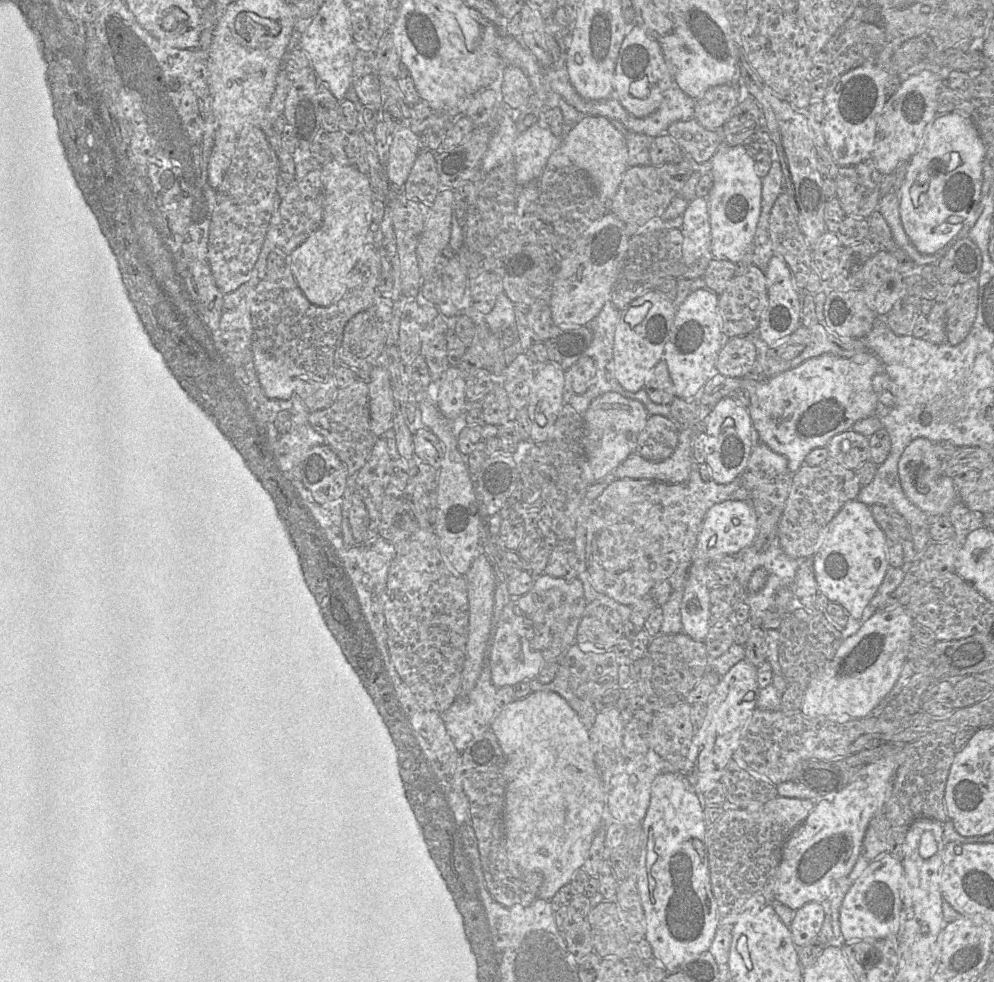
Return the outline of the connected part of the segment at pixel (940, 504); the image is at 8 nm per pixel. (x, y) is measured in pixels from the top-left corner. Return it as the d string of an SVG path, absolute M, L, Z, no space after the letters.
M925 438L913 440L904 450L898 463L902 490L909 501L929 516L947 515L958 500L953 478L946 476L943 462L934 451L934 443Z

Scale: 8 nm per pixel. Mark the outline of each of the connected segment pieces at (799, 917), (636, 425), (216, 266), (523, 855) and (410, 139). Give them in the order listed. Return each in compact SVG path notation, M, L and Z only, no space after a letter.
M809 902L796 910L789 926L794 945L802 948L817 938L824 919L824 909L817 902Z
M606 392L590 404L583 417L585 421L584 448L586 454L583 481L588 484L594 484L600 482L608 474L614 473L619 464L635 451L638 435L645 426L649 414L640 401L628 398L617 392Z
M247 126L238 135L218 127L208 163L208 182L216 193L208 238L208 262L224 295L250 277L275 207L277 179L277 162L260 126Z
M553 691L531 692L522 699L514 699L506 707L498 710L491 722L490 729L495 734L505 756L506 792L503 822L508 855L520 867L526 870L536 871L542 875L543 879L538 890L538 898L551 900L560 888L571 881L574 873L582 868L592 841L602 826L602 813L606 804L607 790L603 785L594 761L589 730L584 726L568 702Z
M404 123L393 131L389 139L389 152L386 165L386 176L393 186L403 186L422 150L418 134Z

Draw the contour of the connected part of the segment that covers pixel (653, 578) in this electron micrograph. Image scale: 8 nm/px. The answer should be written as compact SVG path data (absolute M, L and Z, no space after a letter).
M692 461L691 470L687 481L684 483L669 484L656 480L648 479L630 479L616 478L610 483L602 494L593 502L591 513L587 523L587 541L585 548L586 568L590 575L592 586L598 592L610 597L611 599L628 606L632 606L642 598L650 594L651 589L663 580L668 578L675 572L681 561L692 561L694 551L697 545L698 534L700 532L703 519L706 512L713 505L723 502L728 499L733 499L733 493L741 486L740 478L733 480L727 484L719 484L715 481L703 481L699 473L699 464Z

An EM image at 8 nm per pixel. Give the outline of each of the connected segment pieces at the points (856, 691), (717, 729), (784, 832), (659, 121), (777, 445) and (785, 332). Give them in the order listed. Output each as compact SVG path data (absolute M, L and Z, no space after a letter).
M901 605L888 611L876 611L870 618L861 621L858 631L843 640L835 656L818 673L805 688L804 700L800 712L804 716L816 718L831 715L849 715L852 718L865 718L890 692L896 683L903 664L906 662L907 650L911 638L913 619Z
M745 659L736 663L720 678L705 704L706 716L702 725L696 729L686 755L692 762L692 772L685 775L692 788L702 796L721 780L727 764L733 758L743 731L757 708L760 691L757 684L757 668Z
M777 796L758 808L727 807L720 818L706 829L710 881L719 927L733 926L754 899L764 899L772 905L783 844L815 804L811 800Z
M638 23L629 27L619 51L614 77L614 96L599 101L586 100L576 92L565 69L545 71L551 89L582 115L616 119L635 133L655 138L666 133L673 122L694 118L696 100L675 84L660 44Z
M871 351L852 358L822 354L770 378L728 377L712 371L698 400L696 422L705 425L705 418L720 399L738 388L746 389L750 396L748 412L757 440L784 456L789 471L795 473L811 450L825 447L833 436L874 415L879 401L872 380L883 372L882 361Z
M776 254L769 261L765 277L768 292L767 308L760 319L756 335L771 346L787 338L801 325L801 293L794 274Z

